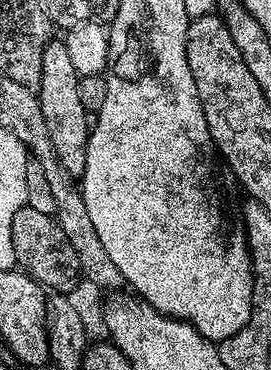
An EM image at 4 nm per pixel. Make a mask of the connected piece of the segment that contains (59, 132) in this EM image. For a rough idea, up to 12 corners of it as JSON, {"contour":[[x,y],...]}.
{"contour":[[64,39],[39,57],[37,101],[51,146],[80,178],[90,113]]}

